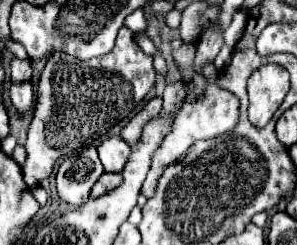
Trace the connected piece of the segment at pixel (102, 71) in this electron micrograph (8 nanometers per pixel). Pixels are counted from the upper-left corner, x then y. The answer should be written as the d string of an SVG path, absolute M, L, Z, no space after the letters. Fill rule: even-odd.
M125 26L117 34L115 48L99 58L81 62L65 52L53 52L41 72L35 96L33 122L29 126L25 150L27 160L21 164L25 184L33 188L49 178L55 160L83 146L97 146L105 134L127 118L155 84L153 58L141 52L133 42L133 32Z

